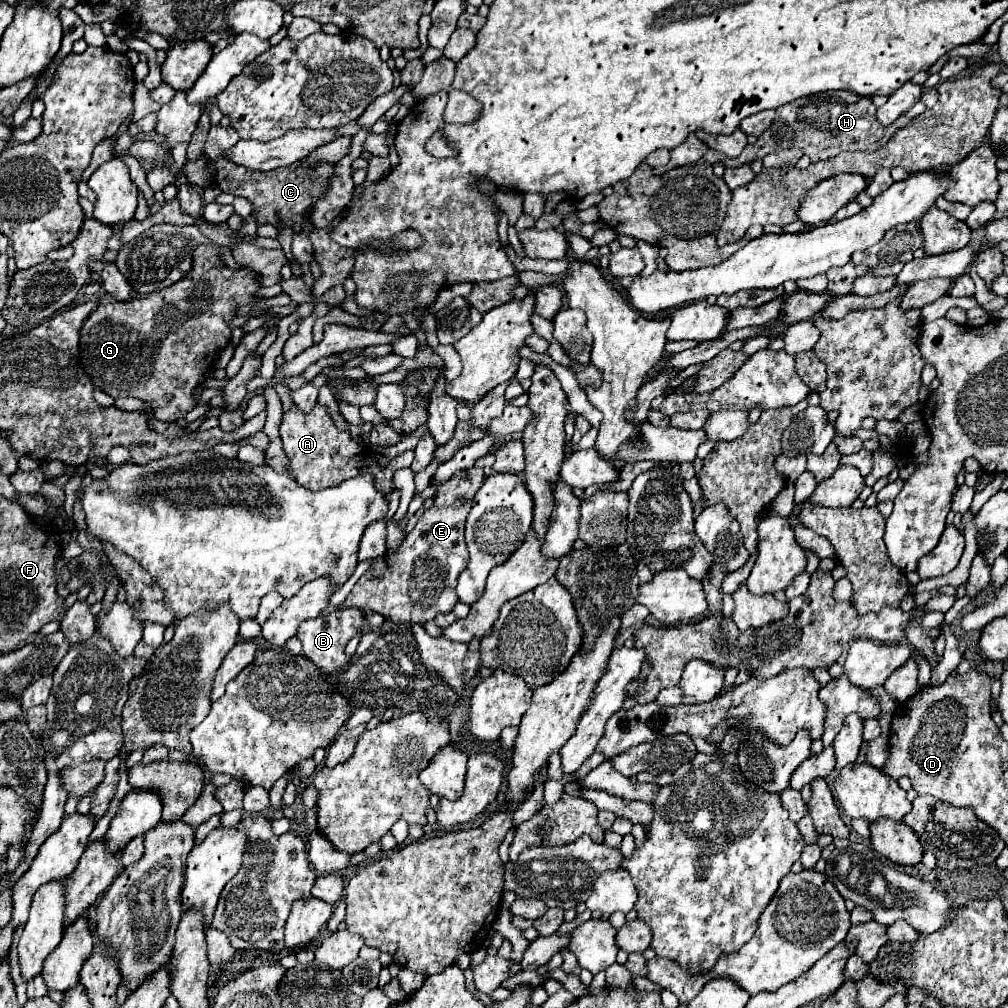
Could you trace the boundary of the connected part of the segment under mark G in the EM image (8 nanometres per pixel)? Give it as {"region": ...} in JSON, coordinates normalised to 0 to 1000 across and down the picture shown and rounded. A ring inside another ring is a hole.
{"region":[[[200,242],[192,248],[188,272],[165,288],[137,292],[137,296],[129,296],[129,300],[117,300],[115,296],[109,296],[109,292],[99,294],[97,306],[85,315],[79,327],[79,355],[83,367],[93,383],[111,395],[137,395],[149,401],[153,413],[163,419],[183,415],[196,401],[192,395],[192,385],[198,383],[200,373],[212,363],[216,345],[228,339],[226,319],[232,315],[232,308],[246,302],[256,286],[258,282],[252,278],[250,268],[228,268],[212,244]]]}

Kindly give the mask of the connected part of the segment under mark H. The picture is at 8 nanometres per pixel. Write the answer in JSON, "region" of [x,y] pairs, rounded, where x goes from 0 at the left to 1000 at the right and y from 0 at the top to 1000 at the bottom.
{"region":[[[823,89],[823,91],[813,91],[813,93],[792,97],[784,103],[770,107],[770,117],[768,117],[766,125],[752,135],[750,143],[742,143],[734,155],[720,157],[718,153],[712,153],[710,149],[702,149],[698,153],[698,159],[704,163],[716,161],[718,165],[726,167],[726,165],[744,163],[746,159],[758,157],[764,151],[774,151],[774,149],[782,149],[782,147],[794,147],[808,161],[827,157],[833,151],[845,151],[845,149],[869,151],[875,145],[879,145],[883,135],[891,127],[899,125],[901,119],[903,117],[897,113],[887,123],[873,125],[873,121],[869,119],[869,105],[865,103],[863,97],[851,95],[851,93],[839,91],[839,89]]]}

